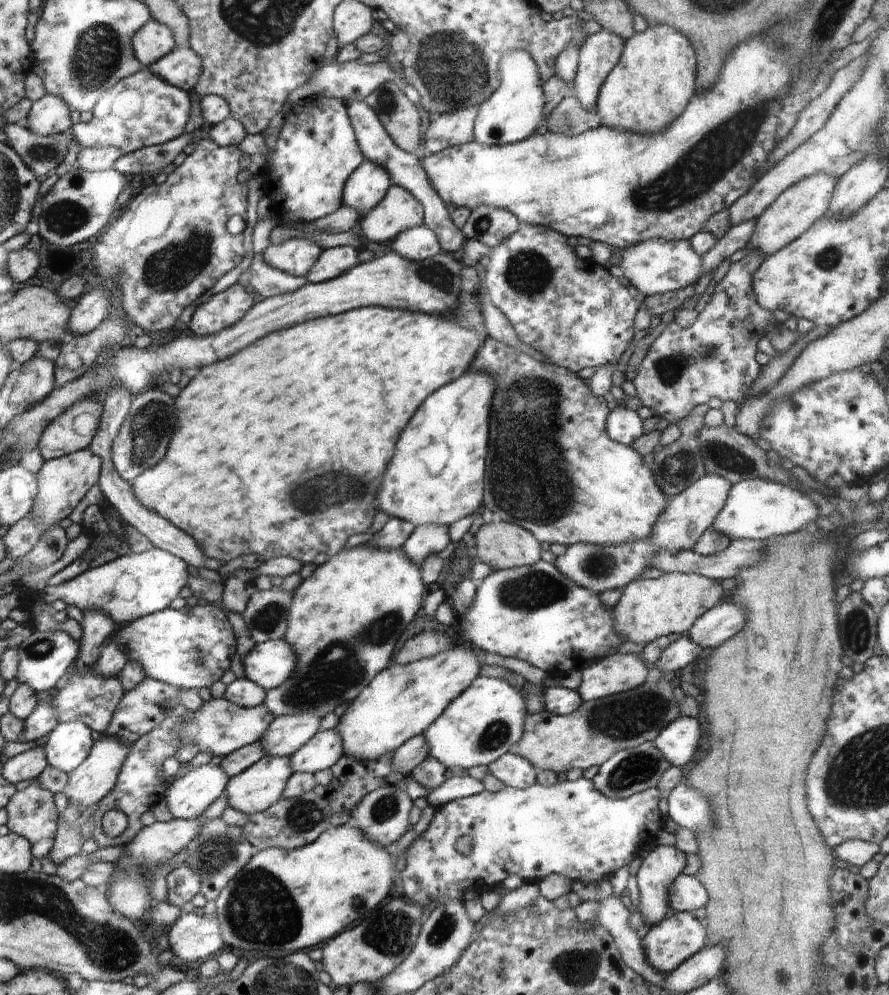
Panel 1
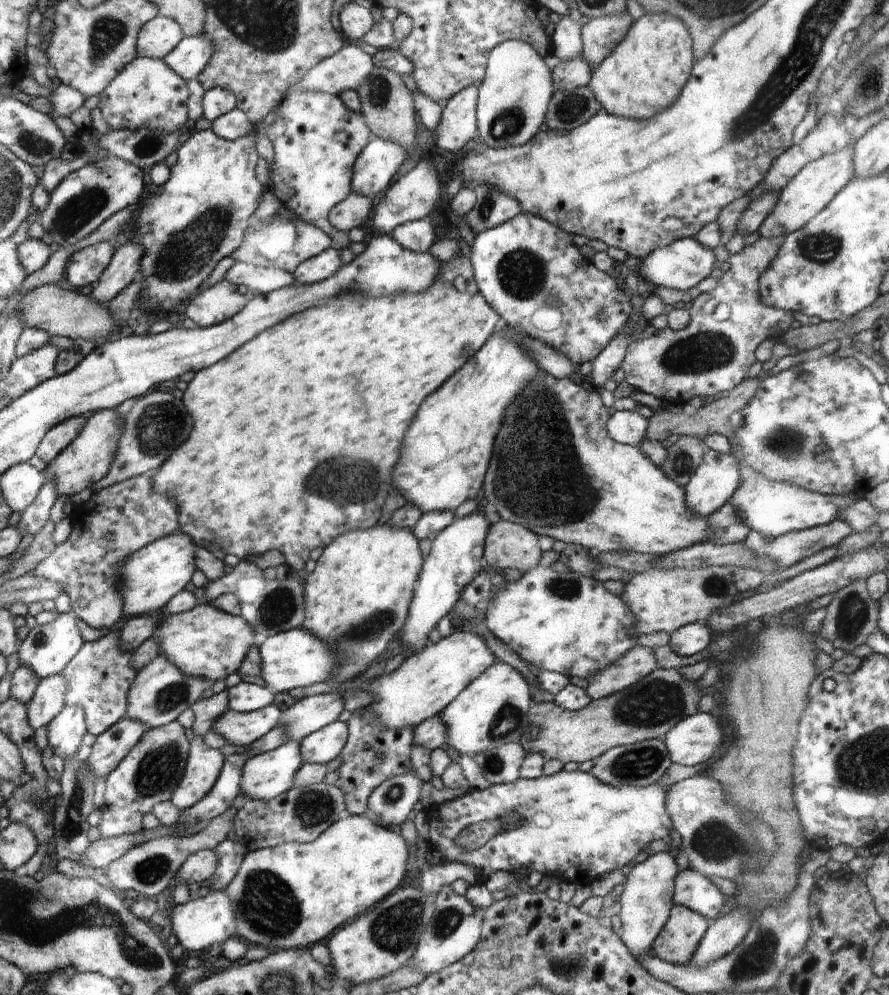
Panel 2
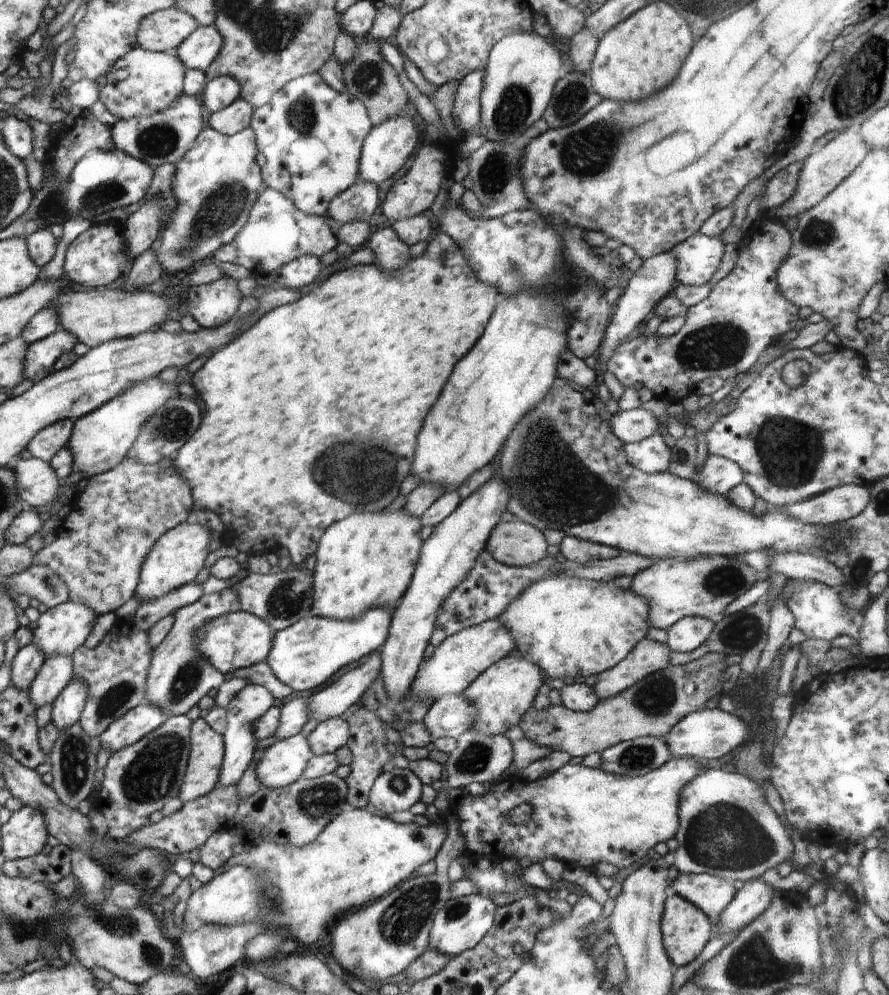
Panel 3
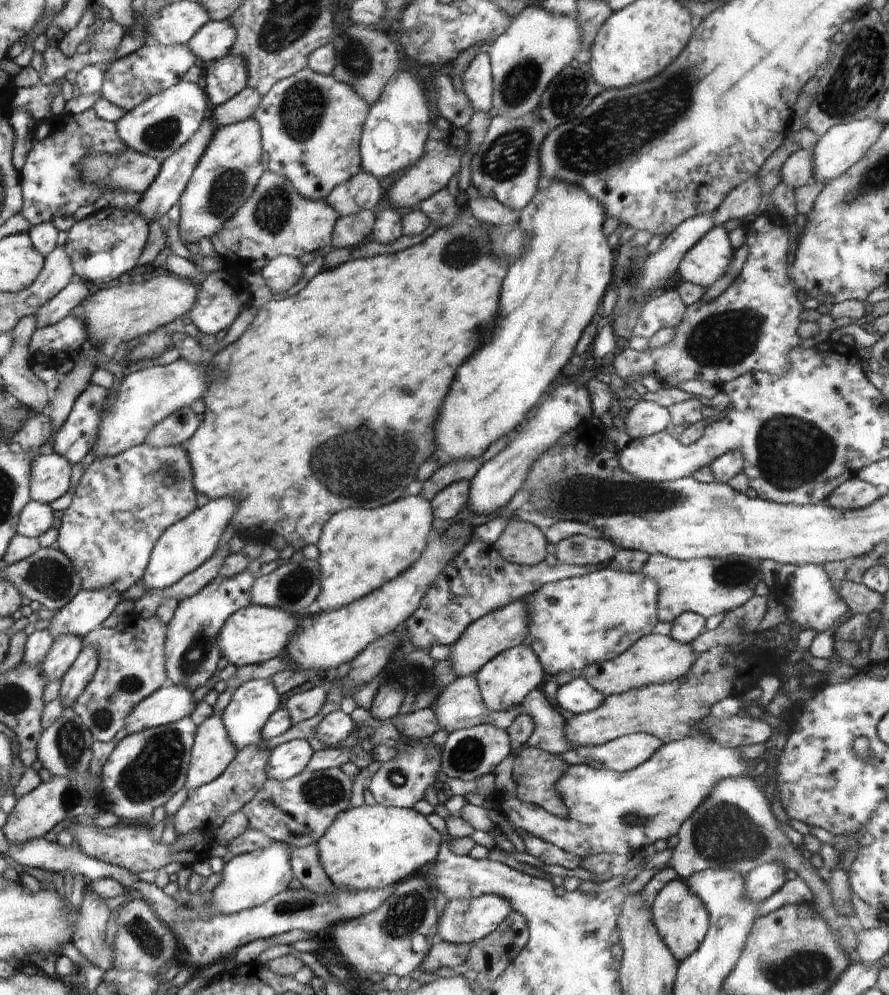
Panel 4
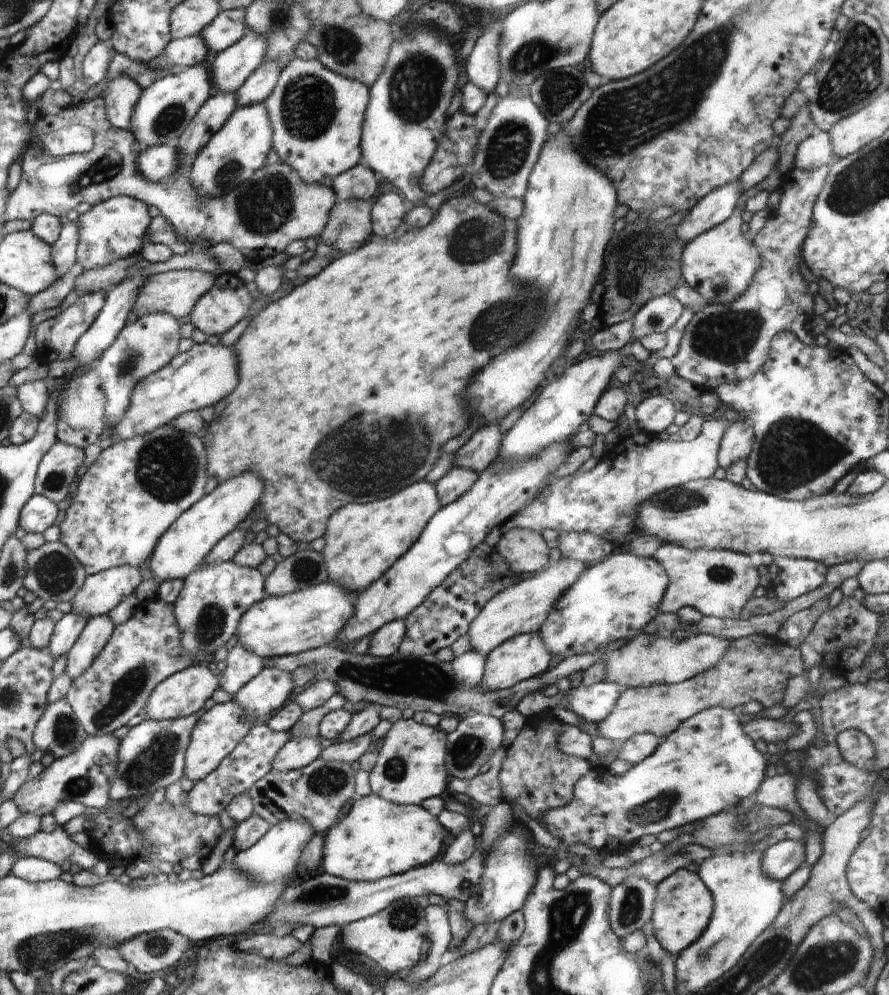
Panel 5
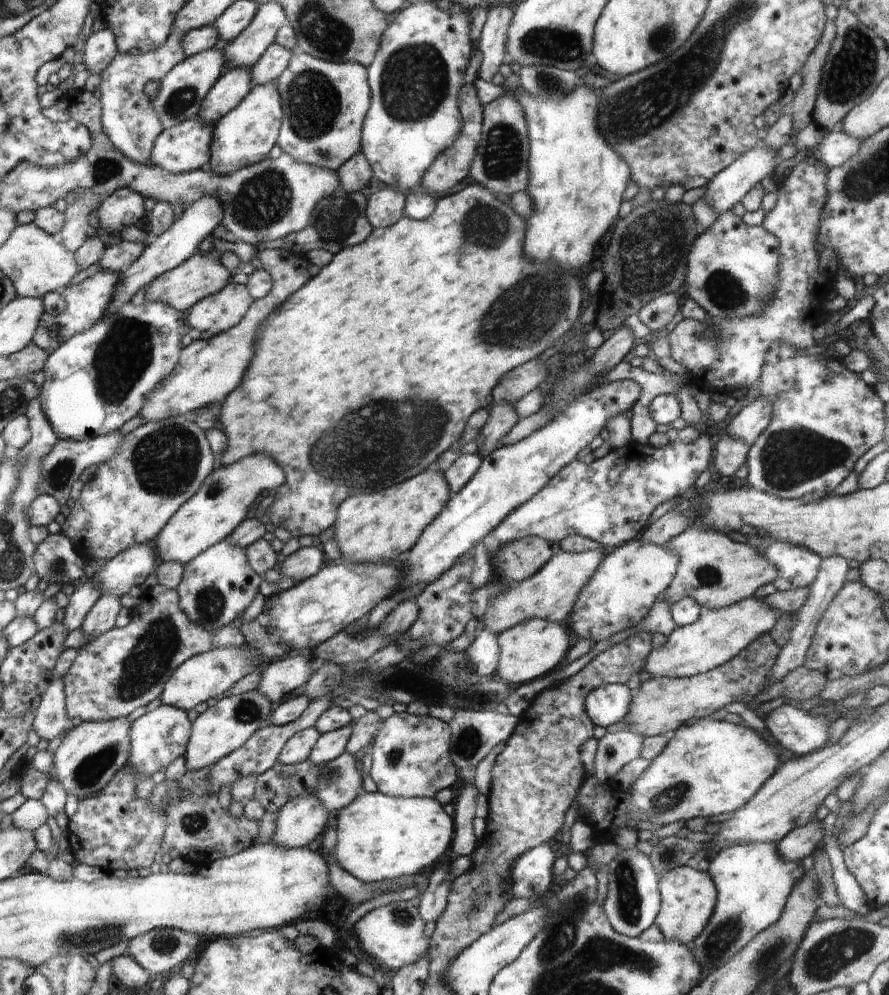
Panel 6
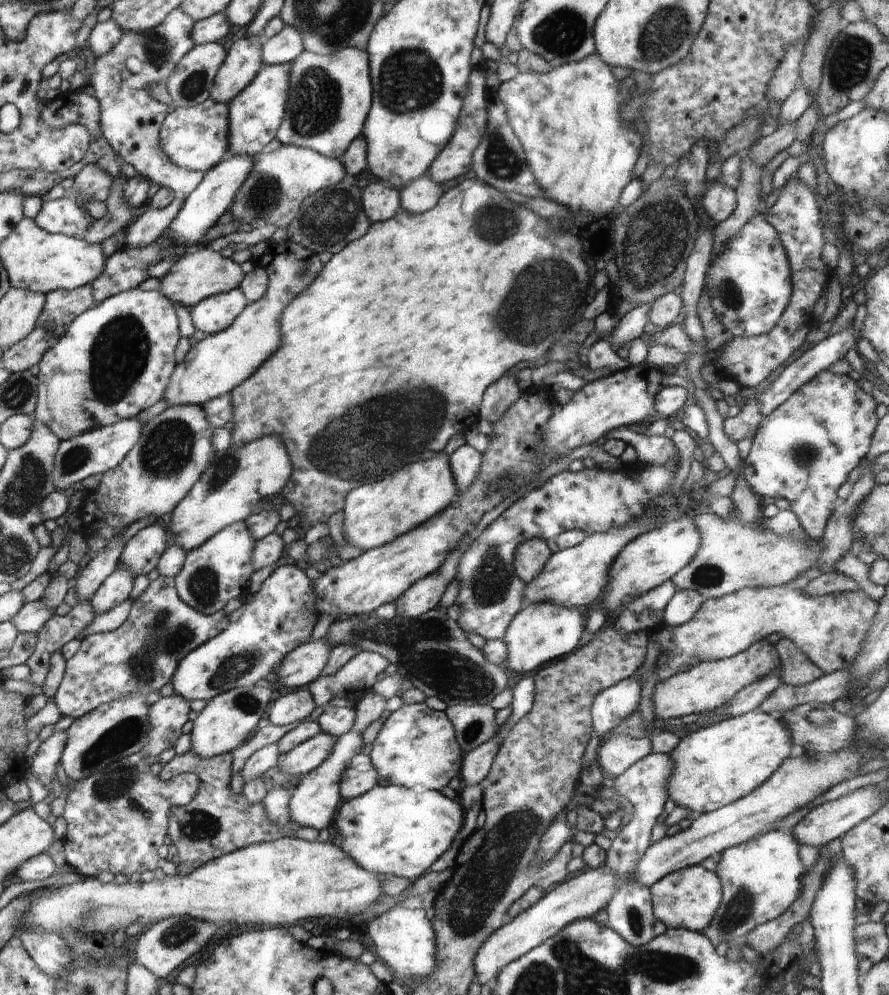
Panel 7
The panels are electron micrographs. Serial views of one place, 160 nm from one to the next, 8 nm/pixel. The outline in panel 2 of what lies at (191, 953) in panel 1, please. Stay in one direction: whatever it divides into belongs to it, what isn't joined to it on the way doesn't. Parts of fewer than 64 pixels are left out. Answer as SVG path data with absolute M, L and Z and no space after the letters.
M210 890L205 898L189 900L176 905L171 912L172 941L179 950L186 952L208 952L215 944L222 944L226 939L235 936L235 916L231 898L226 890Z

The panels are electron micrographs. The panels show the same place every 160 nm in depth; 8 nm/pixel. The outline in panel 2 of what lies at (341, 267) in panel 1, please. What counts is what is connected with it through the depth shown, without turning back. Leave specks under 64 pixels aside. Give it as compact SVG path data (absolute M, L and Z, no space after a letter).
M330 246L318 256L300 263L292 272L295 282L301 285L311 285L326 280L344 265L340 259L340 253L340 249Z

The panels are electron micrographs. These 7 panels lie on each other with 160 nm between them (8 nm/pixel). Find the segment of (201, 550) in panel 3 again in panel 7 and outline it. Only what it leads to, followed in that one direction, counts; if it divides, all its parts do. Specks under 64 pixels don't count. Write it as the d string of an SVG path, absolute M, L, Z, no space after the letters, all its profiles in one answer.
M262 436L258 440L243 446L228 444L226 450L215 450L208 468L202 472L198 481L166 518L171 542L182 546L187 552L203 546L212 536L219 534L224 528L231 527L239 521L246 521L250 515L261 509L258 502L266 502L276 497L283 490L292 476L292 464L284 450L284 444L276 436Z

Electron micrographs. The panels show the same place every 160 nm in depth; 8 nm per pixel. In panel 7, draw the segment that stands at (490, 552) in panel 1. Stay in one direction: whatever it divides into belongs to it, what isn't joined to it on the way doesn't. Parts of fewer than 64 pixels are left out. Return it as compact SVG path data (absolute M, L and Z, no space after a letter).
M532 538L520 544L515 552L513 566L516 575L527 586L536 580L544 566L552 556L546 541L540 538Z

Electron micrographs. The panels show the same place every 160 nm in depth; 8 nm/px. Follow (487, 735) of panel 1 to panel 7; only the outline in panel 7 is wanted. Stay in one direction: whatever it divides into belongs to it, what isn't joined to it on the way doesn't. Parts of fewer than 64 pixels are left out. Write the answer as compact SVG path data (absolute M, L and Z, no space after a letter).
M532 602L524 605L512 618L503 642L508 648L506 666L518 674L533 675L552 660L562 658L578 649L578 642L586 627L586 619L574 608L552 604L552 602Z

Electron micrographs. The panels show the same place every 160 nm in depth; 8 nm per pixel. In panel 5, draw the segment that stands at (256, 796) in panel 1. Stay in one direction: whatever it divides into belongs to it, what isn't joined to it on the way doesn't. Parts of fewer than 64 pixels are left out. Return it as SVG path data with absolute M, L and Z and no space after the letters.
M312 736L292 737L276 754L272 769L276 772L290 772L308 766L321 757L322 744Z

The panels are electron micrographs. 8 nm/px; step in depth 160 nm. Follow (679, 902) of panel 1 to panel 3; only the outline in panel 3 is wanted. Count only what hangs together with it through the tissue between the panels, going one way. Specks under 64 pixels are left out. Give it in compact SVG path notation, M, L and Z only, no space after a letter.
M680 873L668 885L668 893L684 897L711 920L714 926L720 913L731 903L736 892L733 883L708 873Z

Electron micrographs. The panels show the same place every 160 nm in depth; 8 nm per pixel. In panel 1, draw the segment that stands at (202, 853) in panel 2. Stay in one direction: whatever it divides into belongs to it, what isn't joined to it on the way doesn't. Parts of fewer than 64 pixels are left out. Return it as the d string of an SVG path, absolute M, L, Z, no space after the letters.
M188 864L174 868L166 876L166 883L167 902L174 904L176 907L192 901L192 898L201 892L200 876Z

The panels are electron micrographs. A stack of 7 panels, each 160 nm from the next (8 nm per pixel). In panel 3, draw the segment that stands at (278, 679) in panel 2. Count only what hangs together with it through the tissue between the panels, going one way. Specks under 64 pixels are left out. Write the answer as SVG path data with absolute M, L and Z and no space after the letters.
M369 609L361 617L339 621L312 614L281 631L275 632L271 651L265 660L272 672L294 692L316 690L340 668L376 654L386 642L392 613L385 609Z

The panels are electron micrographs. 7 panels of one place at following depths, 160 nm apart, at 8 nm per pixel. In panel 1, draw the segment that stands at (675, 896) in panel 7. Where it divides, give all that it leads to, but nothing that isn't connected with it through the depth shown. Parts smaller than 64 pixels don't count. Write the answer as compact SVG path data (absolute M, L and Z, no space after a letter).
M675 911L670 918L664 918L658 924L654 924L648 934L642 936L642 948L648 958L648 964L652 964L658 972L669 976L690 956L704 948L707 936L708 928L705 922L697 920L692 913Z

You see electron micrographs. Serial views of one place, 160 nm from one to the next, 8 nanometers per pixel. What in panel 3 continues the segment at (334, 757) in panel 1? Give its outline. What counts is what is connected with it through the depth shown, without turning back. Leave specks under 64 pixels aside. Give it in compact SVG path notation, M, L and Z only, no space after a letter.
M334 717L324 722L309 726L311 733L307 737L308 744L314 755L337 753L339 749L345 749L345 744L350 738L350 729L347 720L341 717Z

